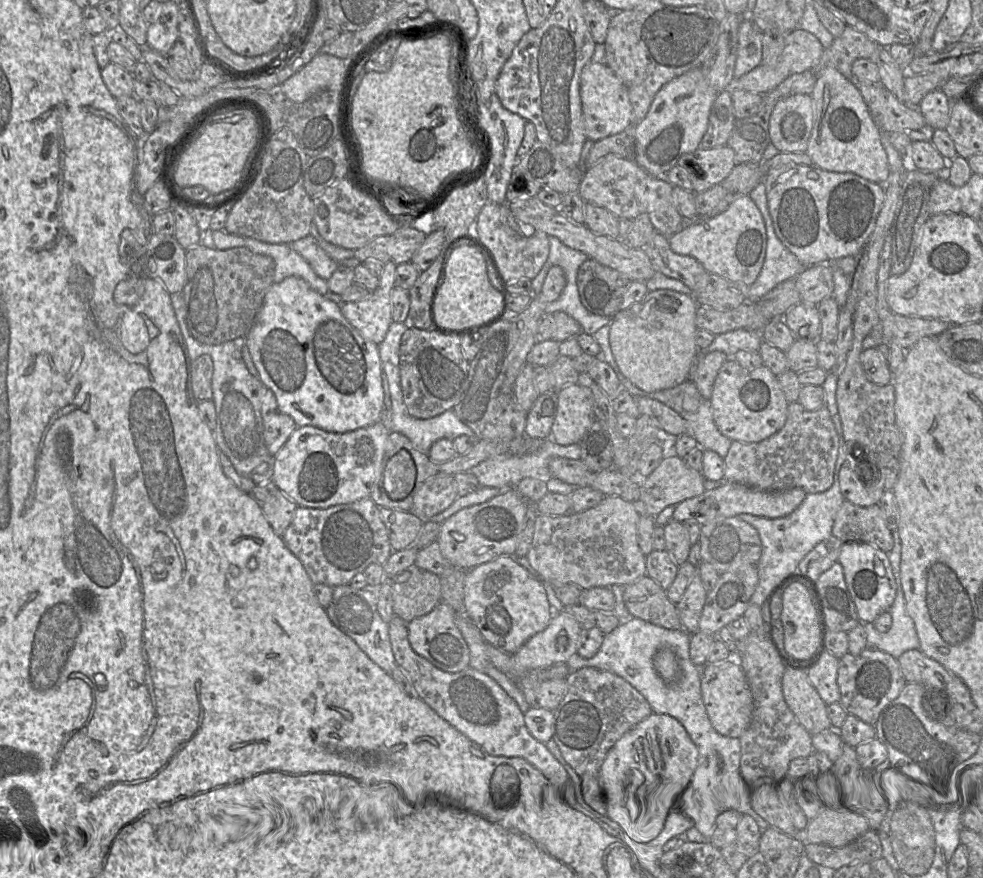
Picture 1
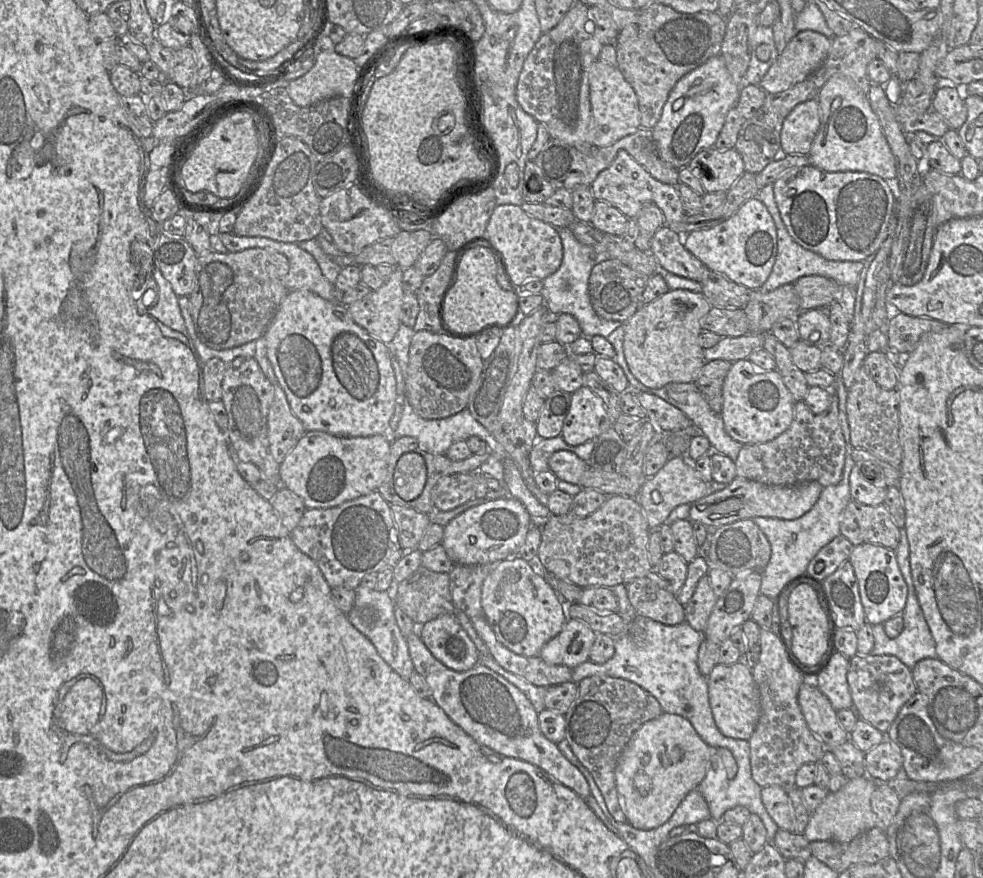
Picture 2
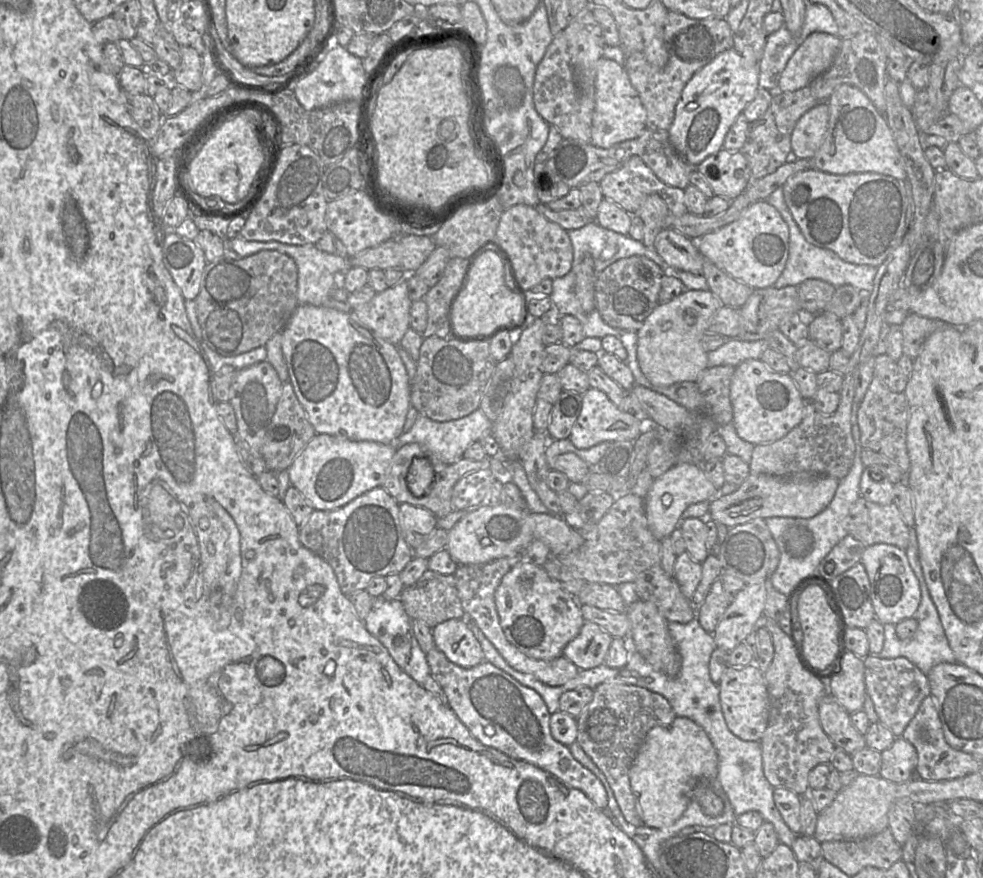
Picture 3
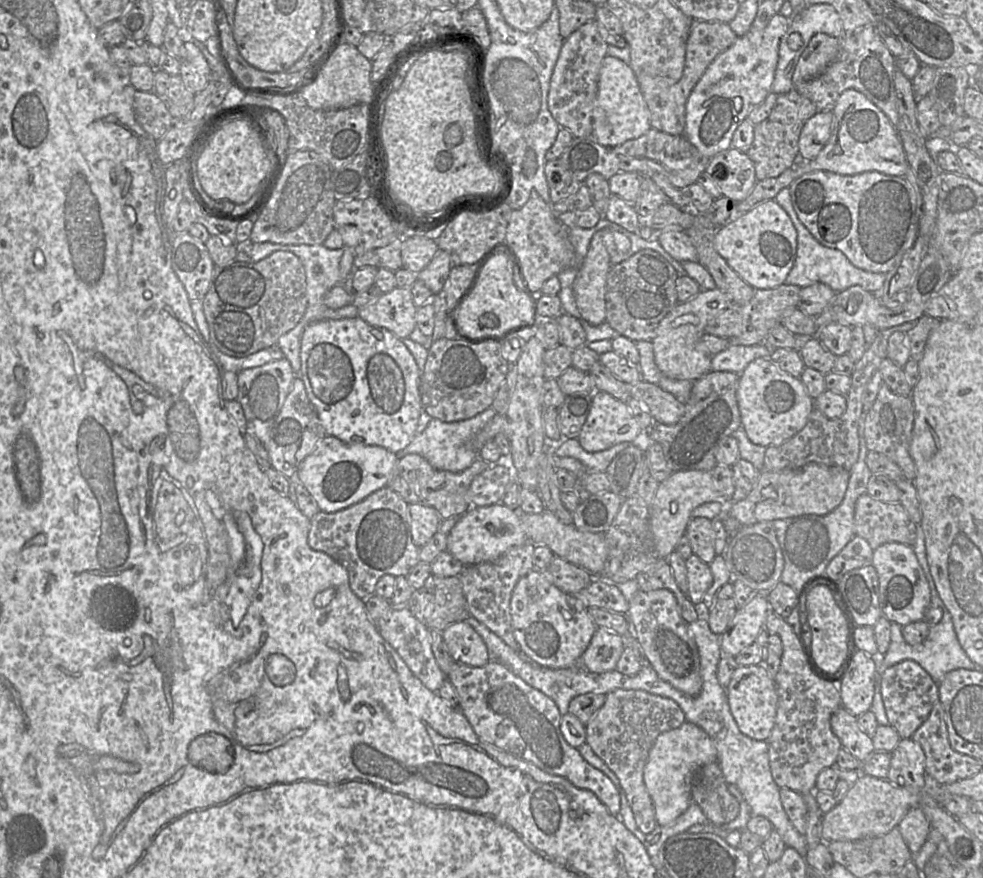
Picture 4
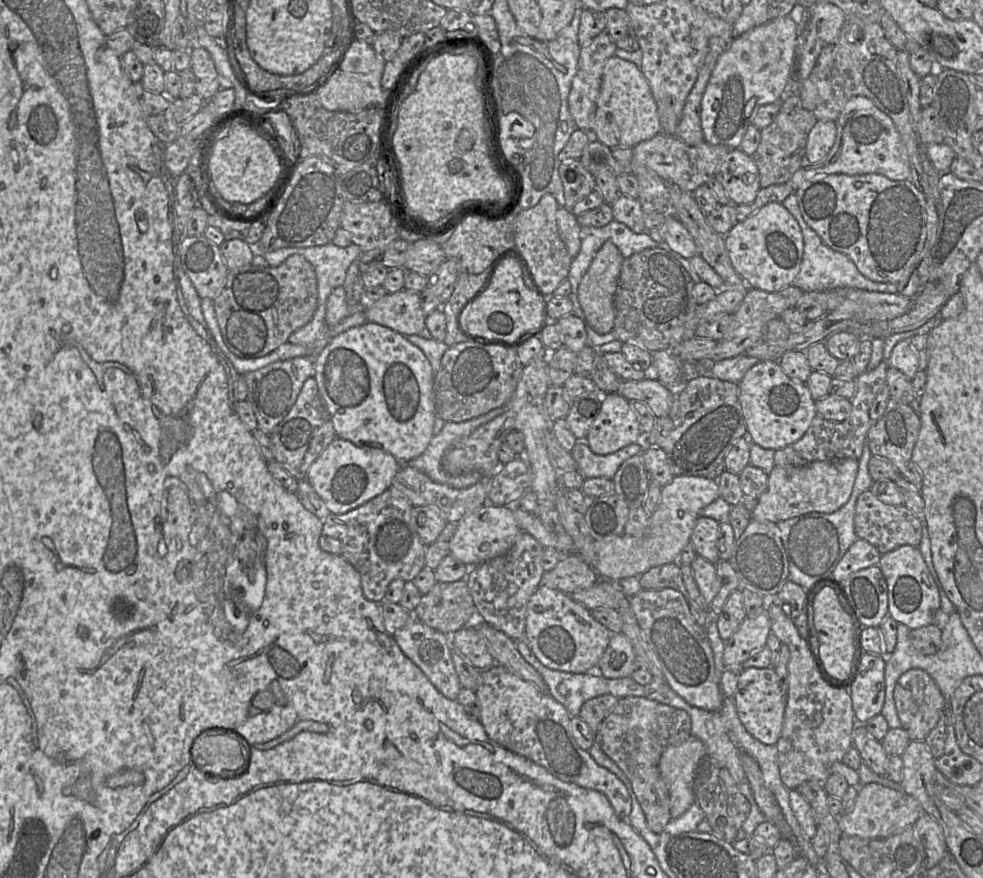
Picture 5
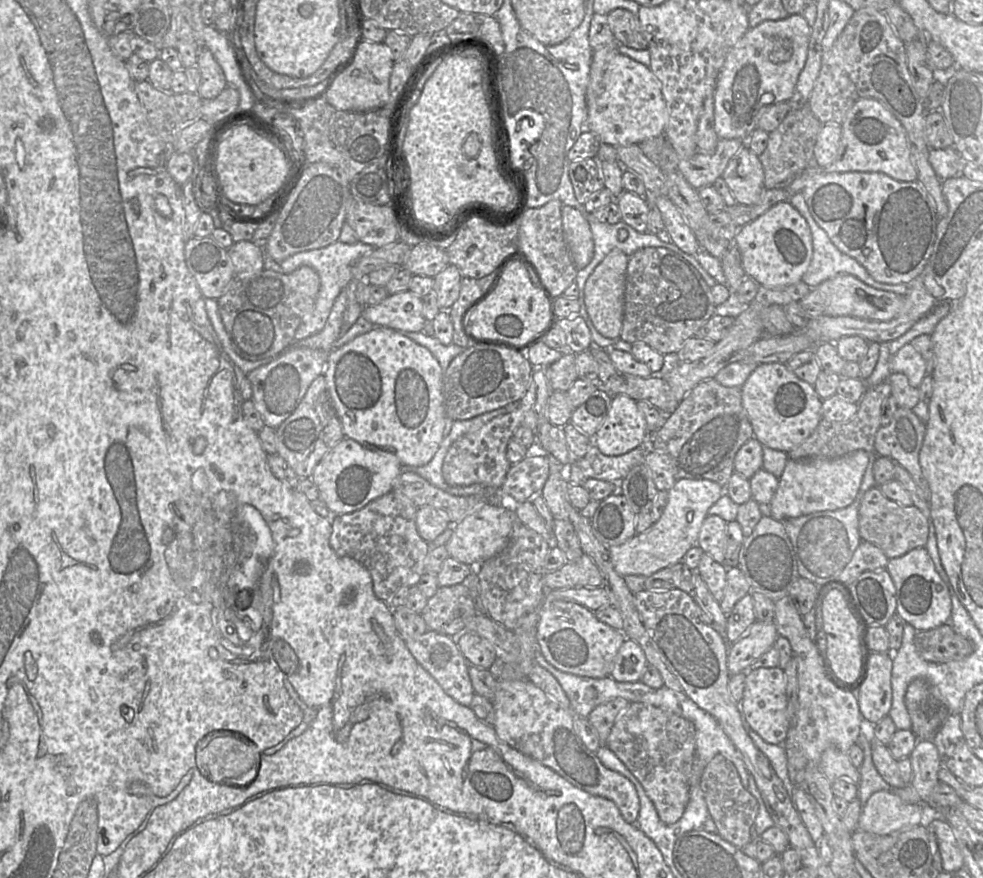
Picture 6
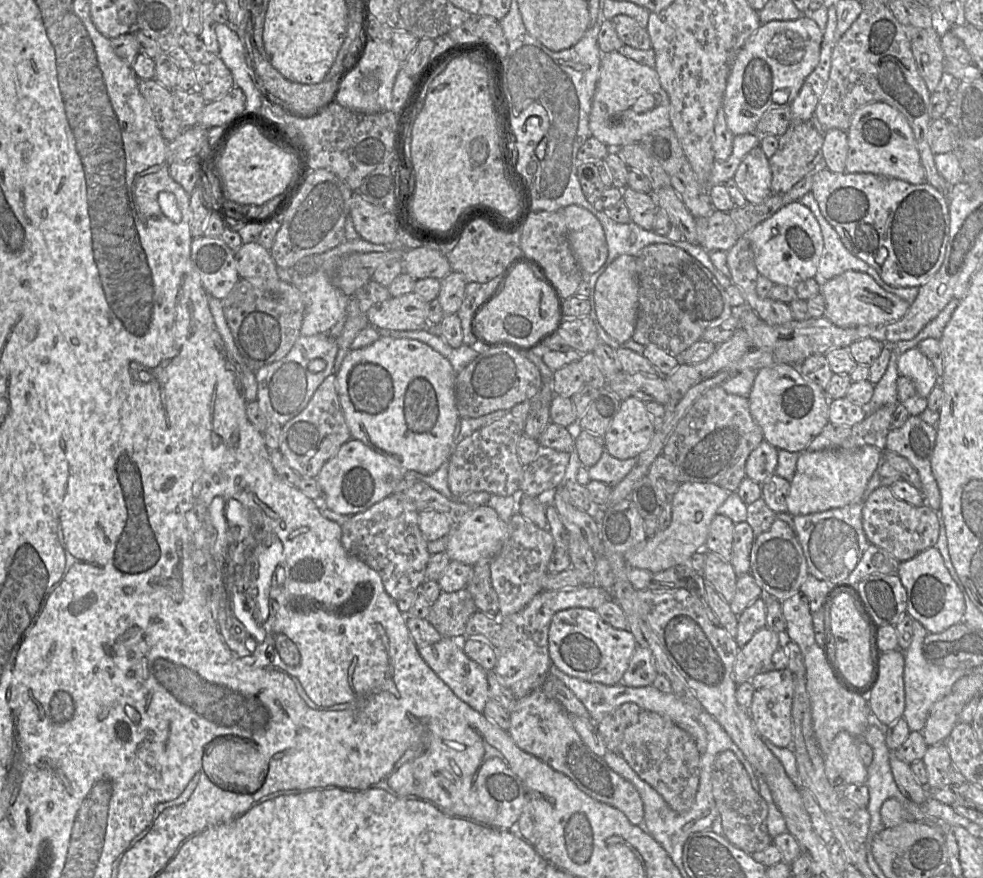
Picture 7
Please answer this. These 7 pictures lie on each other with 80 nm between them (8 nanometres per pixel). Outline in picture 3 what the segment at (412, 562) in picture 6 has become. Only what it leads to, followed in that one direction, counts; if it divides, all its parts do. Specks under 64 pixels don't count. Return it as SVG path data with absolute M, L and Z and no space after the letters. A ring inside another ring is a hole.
M382 487L374 488L342 507L333 510L314 510L306 524L299 527L299 540L305 548L332 567L345 595L366 590L374 577L401 573L414 557L414 550L407 544L399 521L399 503Z

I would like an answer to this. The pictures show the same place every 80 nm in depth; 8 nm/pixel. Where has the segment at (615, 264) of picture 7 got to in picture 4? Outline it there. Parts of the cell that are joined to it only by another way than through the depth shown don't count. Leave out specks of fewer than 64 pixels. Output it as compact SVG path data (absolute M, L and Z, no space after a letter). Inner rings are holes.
M603 230L597 232L590 243L588 252L582 262L581 267L577 273L576 279L573 285L573 292L578 309L582 317L591 325L597 326L605 322L606 320L606 281L607 275L612 267L610 262L610 255L606 246L603 243L603 237L605 232L611 232L609 230Z

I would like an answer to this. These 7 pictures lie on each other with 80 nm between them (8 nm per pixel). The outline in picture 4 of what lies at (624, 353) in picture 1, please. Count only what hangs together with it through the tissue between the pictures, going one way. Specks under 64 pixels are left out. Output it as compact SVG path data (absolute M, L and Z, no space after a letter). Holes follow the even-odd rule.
M718 288L702 290L688 301L678 303L659 323L651 343L658 369L671 379L694 382L711 371L711 357L695 349L704 329L719 313L731 306L728 296Z

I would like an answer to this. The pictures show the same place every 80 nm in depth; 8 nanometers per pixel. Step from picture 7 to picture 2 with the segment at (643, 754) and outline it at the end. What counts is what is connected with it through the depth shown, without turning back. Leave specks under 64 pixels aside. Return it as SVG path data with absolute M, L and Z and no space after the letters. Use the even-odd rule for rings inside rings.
M593 675L577 683L578 694L565 718L565 740L580 763L590 772L605 800L606 811L617 821L627 822L615 782L619 757L630 738L645 722L663 713L658 700L639 685L606 675Z

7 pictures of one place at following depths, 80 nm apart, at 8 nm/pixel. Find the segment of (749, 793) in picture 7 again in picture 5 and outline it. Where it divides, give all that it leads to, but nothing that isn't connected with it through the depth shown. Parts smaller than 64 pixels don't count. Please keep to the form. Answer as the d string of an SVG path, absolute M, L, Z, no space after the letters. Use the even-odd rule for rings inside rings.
M704 756L700 760L695 771L693 790L695 802L703 810L704 819L710 825L713 834L729 843L749 837L743 834L743 824L749 816L751 804L720 761L710 756Z

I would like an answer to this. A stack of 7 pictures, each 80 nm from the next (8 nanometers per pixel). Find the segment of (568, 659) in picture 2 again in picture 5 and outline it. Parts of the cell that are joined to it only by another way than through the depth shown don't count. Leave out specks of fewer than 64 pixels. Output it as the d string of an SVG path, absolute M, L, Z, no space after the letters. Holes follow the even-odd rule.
M612 633L598 664L588 673L610 679L630 677L635 658L636 654L630 640L622 633Z

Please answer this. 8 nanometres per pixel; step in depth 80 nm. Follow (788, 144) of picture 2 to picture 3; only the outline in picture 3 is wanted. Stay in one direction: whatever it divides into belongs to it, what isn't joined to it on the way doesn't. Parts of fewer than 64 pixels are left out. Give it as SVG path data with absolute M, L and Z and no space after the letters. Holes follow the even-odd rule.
M825 102L818 103L801 116L791 135L792 158L811 159L818 150L829 120Z

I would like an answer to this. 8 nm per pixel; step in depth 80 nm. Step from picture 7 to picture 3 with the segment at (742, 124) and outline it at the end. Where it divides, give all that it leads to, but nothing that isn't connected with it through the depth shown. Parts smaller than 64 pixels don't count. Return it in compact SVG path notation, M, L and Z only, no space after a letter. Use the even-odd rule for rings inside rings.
M771 11L764 17L764 35L757 42L742 51L730 48L720 53L687 82L676 104L674 119L667 134L672 146L688 163L698 165L723 149L727 132L759 89L759 66L767 36L782 27L782 13Z

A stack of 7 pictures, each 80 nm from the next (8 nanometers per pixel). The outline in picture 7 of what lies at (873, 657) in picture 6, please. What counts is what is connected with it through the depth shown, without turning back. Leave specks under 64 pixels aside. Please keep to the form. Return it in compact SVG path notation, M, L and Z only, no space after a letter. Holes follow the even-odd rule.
M901 650L881 652L879 678L867 703L874 722L888 726L901 719L905 710L905 658Z

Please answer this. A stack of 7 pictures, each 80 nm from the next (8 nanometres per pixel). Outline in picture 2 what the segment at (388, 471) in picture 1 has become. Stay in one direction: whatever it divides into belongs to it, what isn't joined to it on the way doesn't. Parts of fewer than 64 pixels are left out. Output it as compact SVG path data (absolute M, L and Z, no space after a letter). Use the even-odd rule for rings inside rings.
M404 453L398 459L393 485L396 494L403 501L413 501L421 496L427 481L424 459L416 453Z

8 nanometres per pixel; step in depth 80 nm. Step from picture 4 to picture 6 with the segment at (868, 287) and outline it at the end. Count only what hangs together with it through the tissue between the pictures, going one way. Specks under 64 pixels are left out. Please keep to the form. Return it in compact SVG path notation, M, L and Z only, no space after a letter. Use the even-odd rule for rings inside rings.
M797 193L789 197L788 202L799 211L799 213L805 218L807 224L811 230L813 239L813 256L811 263L803 275L801 281L806 283L810 288L817 288L822 282L832 279L838 275L849 274L852 275L865 284L882 291L893 292L900 295L906 295L909 286L908 284L885 284L874 280L867 270L854 258L848 256L847 254L841 252L830 240L827 233L817 225L811 216L807 204L804 200L802 193Z

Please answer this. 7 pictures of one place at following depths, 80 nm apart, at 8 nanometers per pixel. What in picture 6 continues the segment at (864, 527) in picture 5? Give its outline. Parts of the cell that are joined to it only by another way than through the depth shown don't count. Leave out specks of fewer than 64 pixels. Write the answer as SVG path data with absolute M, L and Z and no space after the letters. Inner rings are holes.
M875 486L863 496L858 510L858 529L862 540L877 546L889 558L897 558L916 548L925 548L929 536L929 519L917 507L902 506L888 499Z

